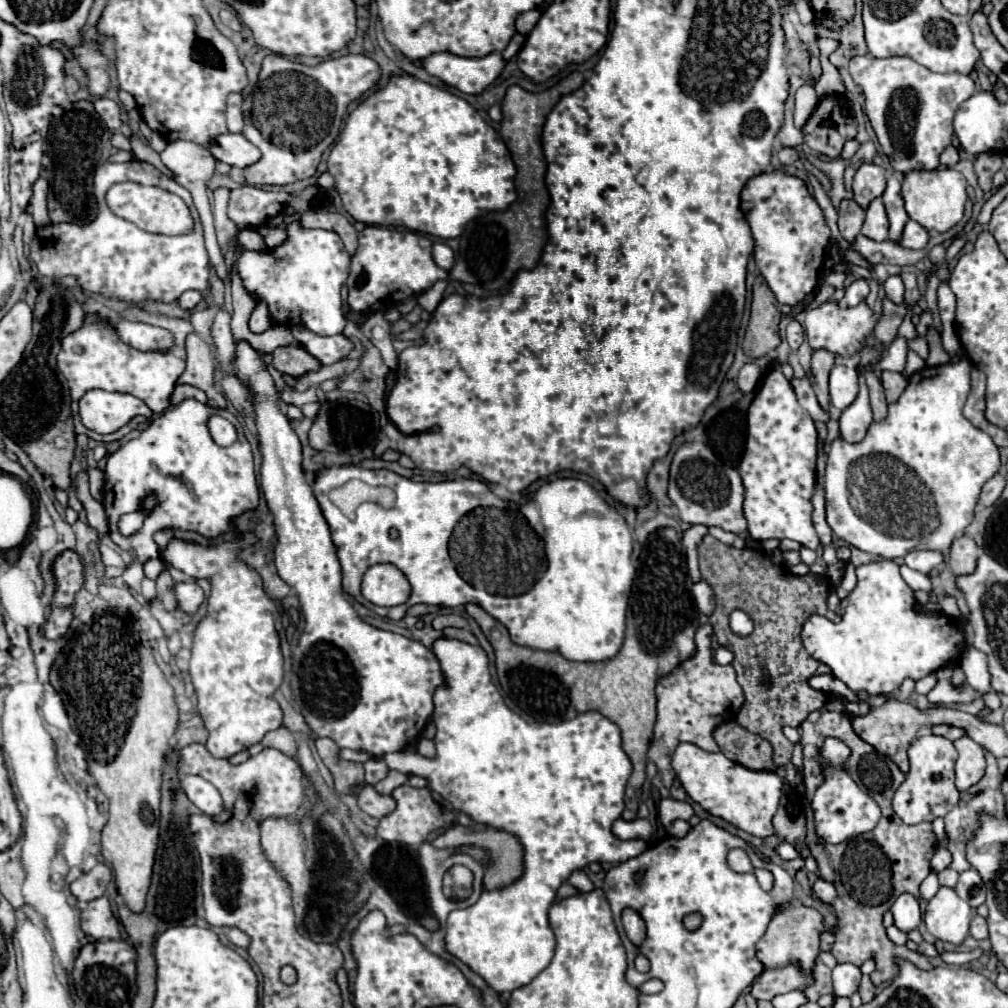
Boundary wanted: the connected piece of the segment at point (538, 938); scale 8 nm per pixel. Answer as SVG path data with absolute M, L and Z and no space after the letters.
M439 638L435 644L433 644L433 652L441 664L441 672L443 672L443 686L439 686L433 694L433 702L435 702L435 710L433 710L433 720L435 720L435 726L437 726L437 734L435 734L435 758L425 758L421 756L419 752L407 752L407 750L399 750L399 752L389 752L389 754L383 754L381 758L387 762L387 766L391 770L399 770L399 772L405 772L405 774L415 774L415 776L421 776L427 780L427 786L435 792L439 792L445 800L451 802L451 806L455 806L455 810L463 810L467 816L471 816L475 822L479 824L485 824L485 826L491 826L495 830L503 830L503 832L509 832L513 834L521 846L523 846L523 874L509 886L503 886L503 888L497 888L497 890L483 890L483 894L479 896L479 900L469 906L469 908L463 908L463 910L455 910L449 914L449 920L447 920L447 936L445 936L445 944L447 944L447 950L457 956L461 962L465 962L473 972L477 972L485 982L491 984L493 990L497 990L499 994L503 992L511 992L515 988L521 988L525 984L529 984L541 970L545 970L553 958L553 952L555 952L555 934L549 926L549 920L547 920L547 912L555 900L555 894L557 894L557 888L567 882L567 878L575 872L575 870L583 870L587 864L591 862L625 862L629 858L635 858L639 854L645 852L647 848L647 842L645 840L619 840L613 832L611 832L611 826L617 818L621 818L621 812L623 812L623 796L625 796L625 784L627 784L627 778L631 776L631 760L629 756L623 752L621 748L621 730L615 722L611 722L609 718L605 718L603 714L591 710L591 712L583 712L583 714L577 714L573 720L565 720L565 722L557 722L557 724L547 724L547 722L539 722L539 724L529 724L525 722L519 714L515 714L513 710L507 708L507 704L503 702L501 694L497 692L495 684L491 682L491 674L489 674L489 662L487 662L487 654L479 648L479 646L471 646L471 644L465 644L465 642L459 642L459 640L447 640L447 638Z

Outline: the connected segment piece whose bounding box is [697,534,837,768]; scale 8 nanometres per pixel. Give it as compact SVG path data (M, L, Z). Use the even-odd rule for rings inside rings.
M709 534L703 536L697 554L701 578L715 592L715 612L709 616L713 634L721 646L735 654L731 666L735 668L737 682L745 694L745 704L735 720L745 730L771 742L773 762L781 768L791 760L793 752L793 744L785 738L783 726L799 728L813 710L819 710L827 702L827 694L813 690L807 680L815 674L829 674L831 670L821 662L815 662L815 658L803 650L801 628L813 614L837 620L837 614L827 608L829 584L815 574L795 576L789 570L771 564L769 556L761 550L737 550ZM737 608L747 612L755 622L755 630L747 638L735 636L729 628L729 614ZM765 676L773 682L771 688L761 684Z

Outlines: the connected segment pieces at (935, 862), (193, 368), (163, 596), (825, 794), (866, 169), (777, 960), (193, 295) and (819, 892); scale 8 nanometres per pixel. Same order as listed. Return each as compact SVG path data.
M939 846L933 854L933 860L931 860L931 870L933 872L941 872L945 870L947 866L951 864L951 854L947 854L947 848L945 846Z
M191 332L187 336L187 360L185 360L185 364L187 364L187 368L179 376L177 382L201 388L207 394L207 398L209 398L207 404L211 408L225 408L227 400L225 400L225 396L221 392L217 392L217 388L213 384L215 362L211 358L211 348L195 332Z
M163 570L157 578L157 598L161 600L161 604L165 606L165 610L173 612L177 608L177 600L175 600L175 592L173 592L173 578L169 574L169 570Z
M825 738L821 750L819 750L819 762L825 766L823 770L823 782L817 788L811 808L815 814L815 832L825 844L841 844L847 838L871 832L879 818L881 810L873 798L869 798L849 776L845 762L849 758L851 750L839 740L839 738Z
M861 164L853 178L853 200L865 210L871 200L885 190L885 168L875 164Z
M793 902L787 910L779 910L773 916L765 936L757 944L757 956L759 956L759 960L761 960L761 964L765 968L787 966L789 962L797 960L797 962L801 962L803 970L811 972L815 958L819 956L819 934L823 930L825 930L823 916L817 910L807 908L807 906L799 904L799 902Z
M189 290L189 292L185 292L185 294L179 298L179 304L181 304L181 308L185 308L185 310L193 310L201 300L203 300L203 294L201 294L201 292Z
M819 878L815 884L813 884L813 894L825 902L825 904L831 904L835 900L835 888L829 884L829 882L823 882L823 878Z

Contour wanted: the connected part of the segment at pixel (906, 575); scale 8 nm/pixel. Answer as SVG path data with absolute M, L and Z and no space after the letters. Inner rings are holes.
M901 564L901 576L903 580L913 588L913 590L923 590L929 594L929 602L937 602L937 594L935 594L935 588L931 584L931 578L923 572L917 572L917 570L911 570L909 566Z

